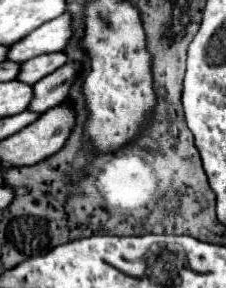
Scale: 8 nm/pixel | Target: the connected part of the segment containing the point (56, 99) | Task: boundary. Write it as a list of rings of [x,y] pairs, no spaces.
[[[67,62],[65,66],[57,68],[49,76],[41,78],[33,88],[35,88],[35,98],[29,106],[33,112],[45,112],[47,108],[53,108],[61,104],[71,86],[73,86],[73,74],[79,72],[79,62]]]

